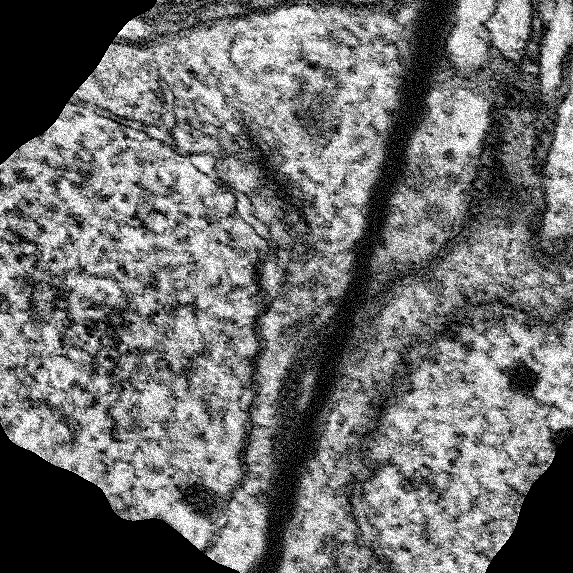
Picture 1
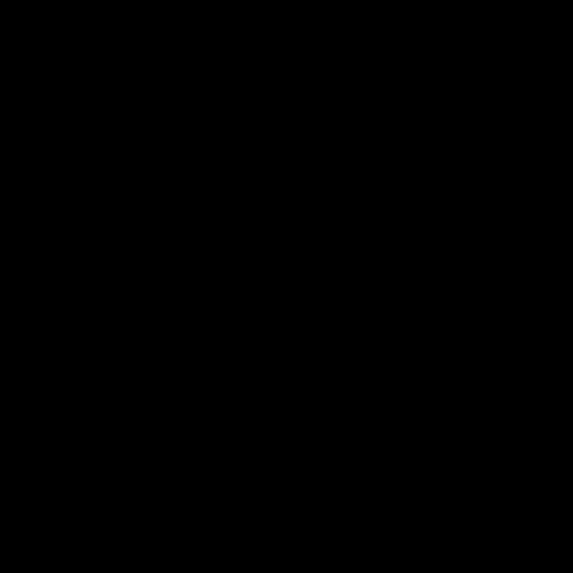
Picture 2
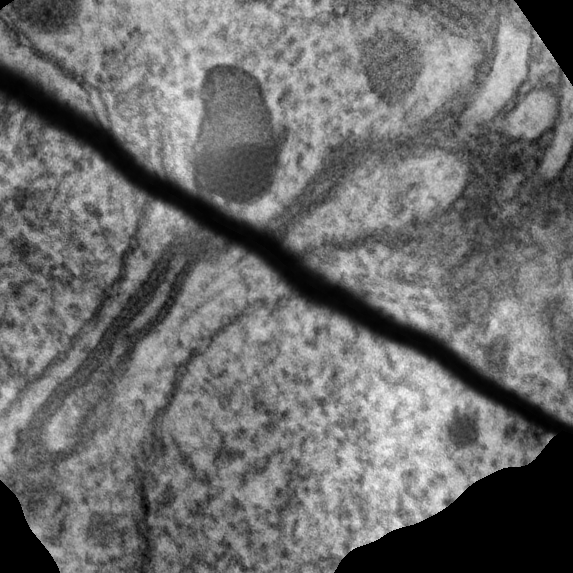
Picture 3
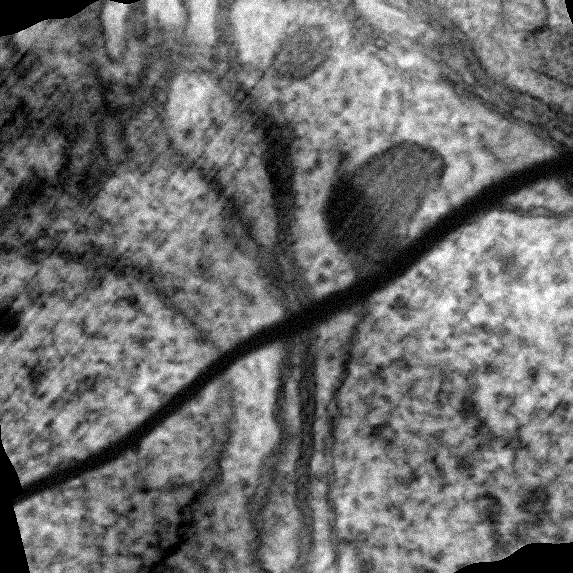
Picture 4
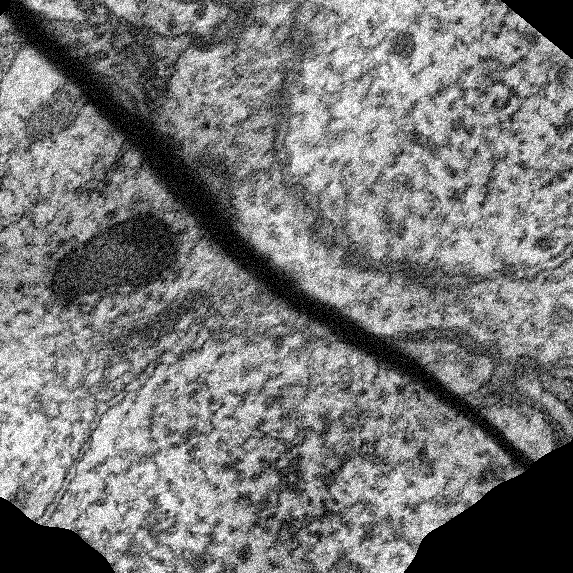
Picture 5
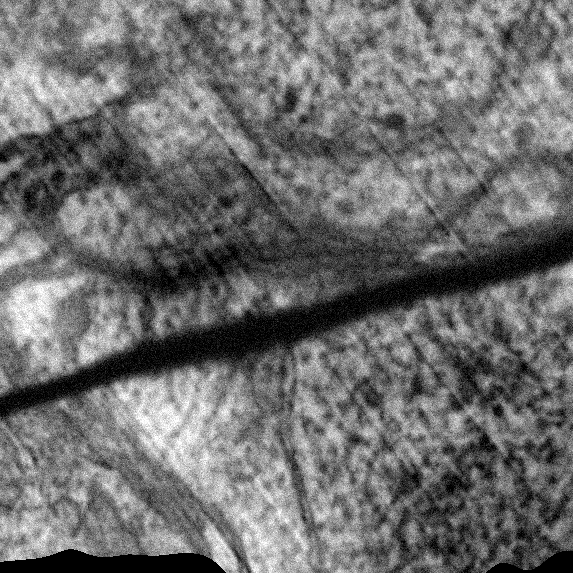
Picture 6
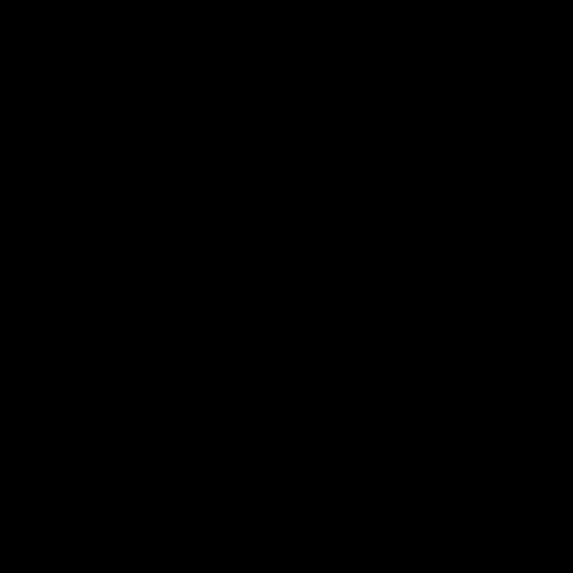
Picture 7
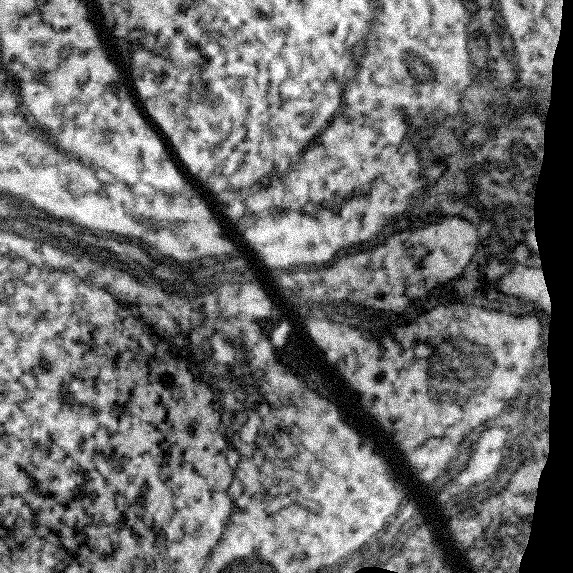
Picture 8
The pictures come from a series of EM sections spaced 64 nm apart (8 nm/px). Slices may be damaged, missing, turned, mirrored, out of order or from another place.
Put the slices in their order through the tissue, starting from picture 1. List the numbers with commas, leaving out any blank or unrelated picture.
1, 6, 5, 4, 3, 8

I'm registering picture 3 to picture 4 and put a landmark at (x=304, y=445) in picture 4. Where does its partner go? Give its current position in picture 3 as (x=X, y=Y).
(x=114, y=334)

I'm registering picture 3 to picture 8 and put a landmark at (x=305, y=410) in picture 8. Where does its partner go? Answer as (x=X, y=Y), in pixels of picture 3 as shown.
(x=184, y=124)

